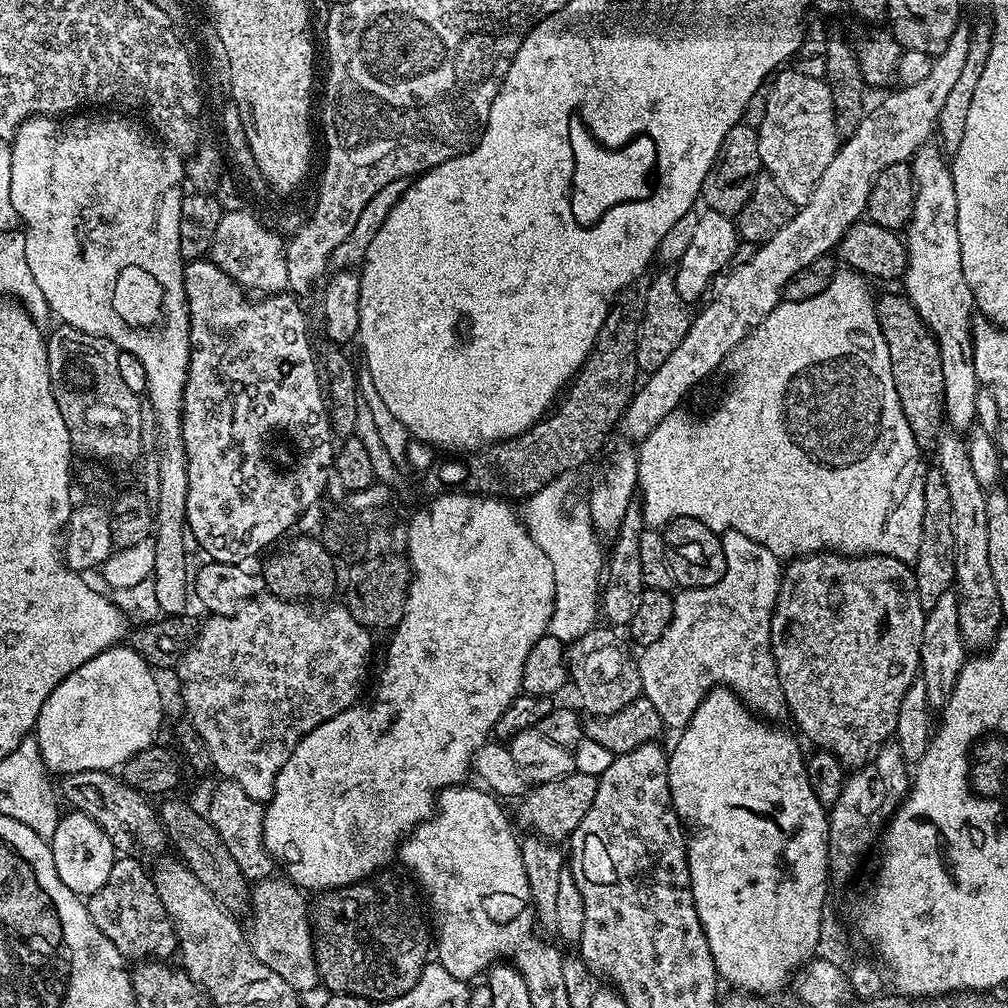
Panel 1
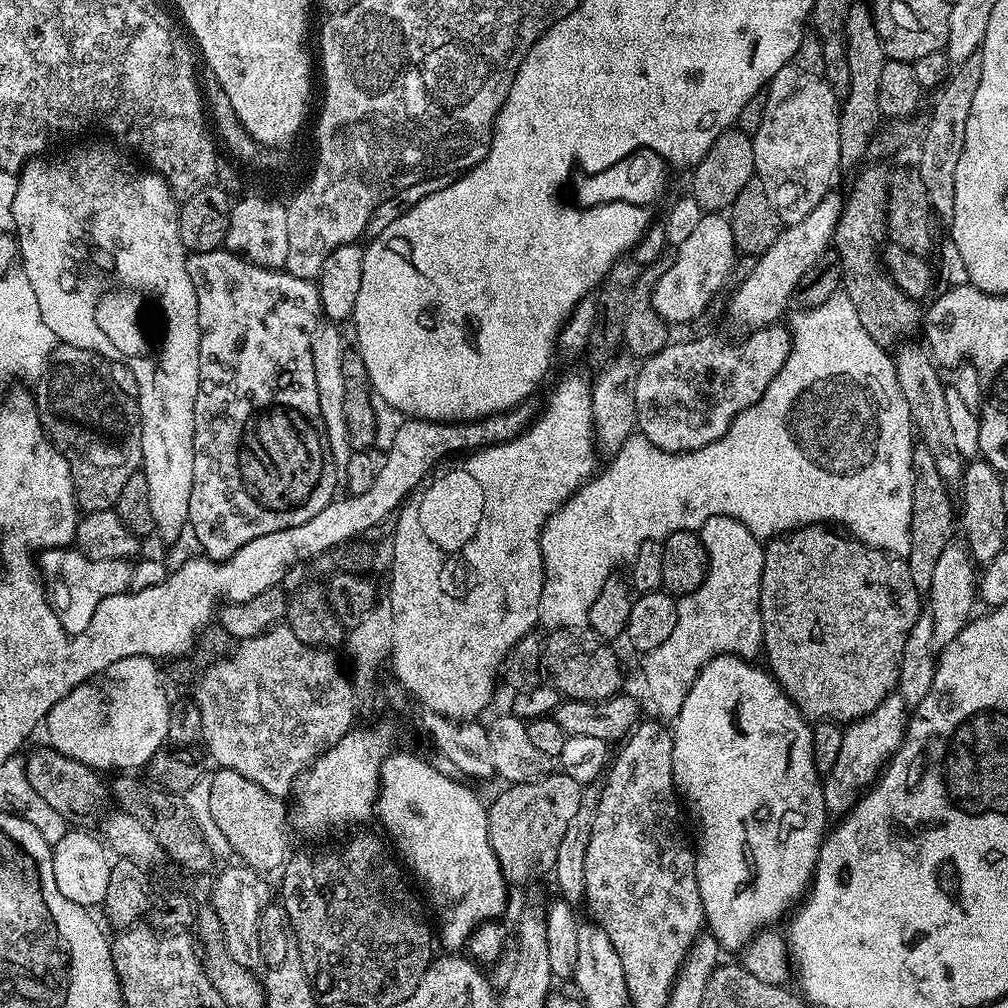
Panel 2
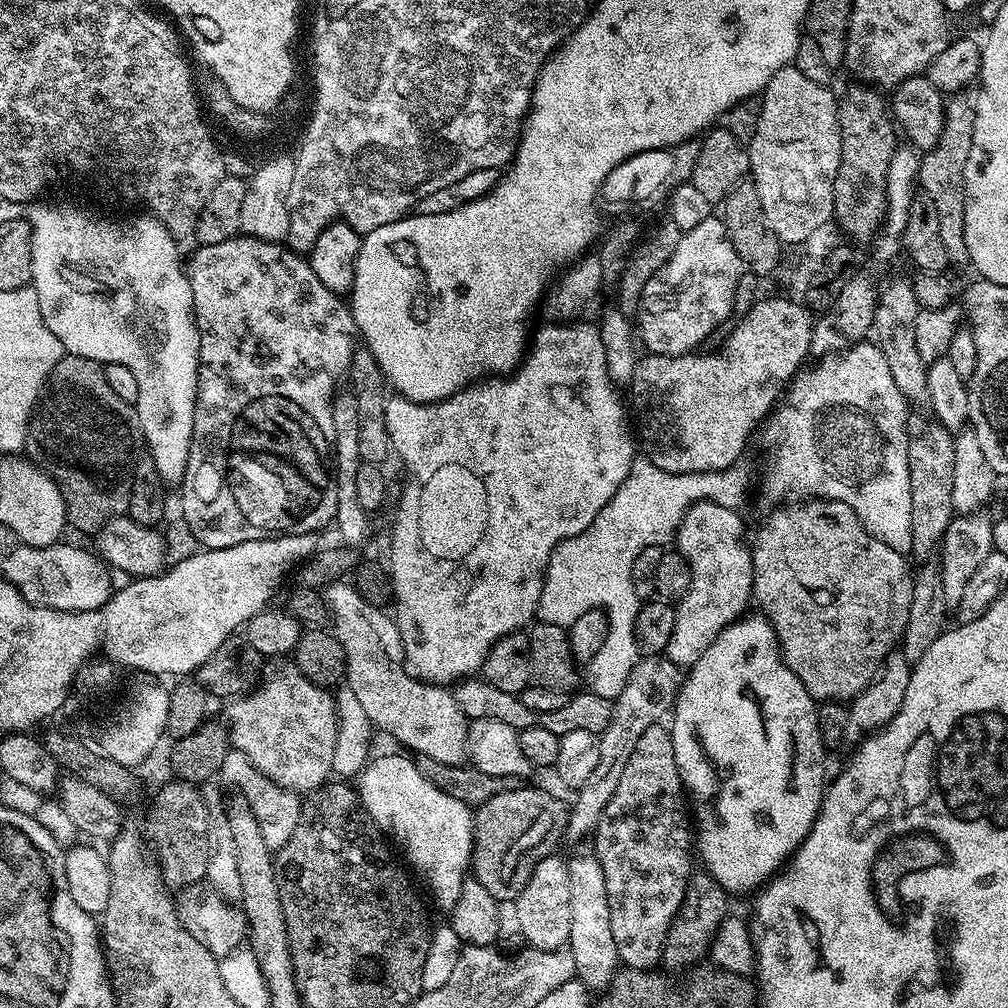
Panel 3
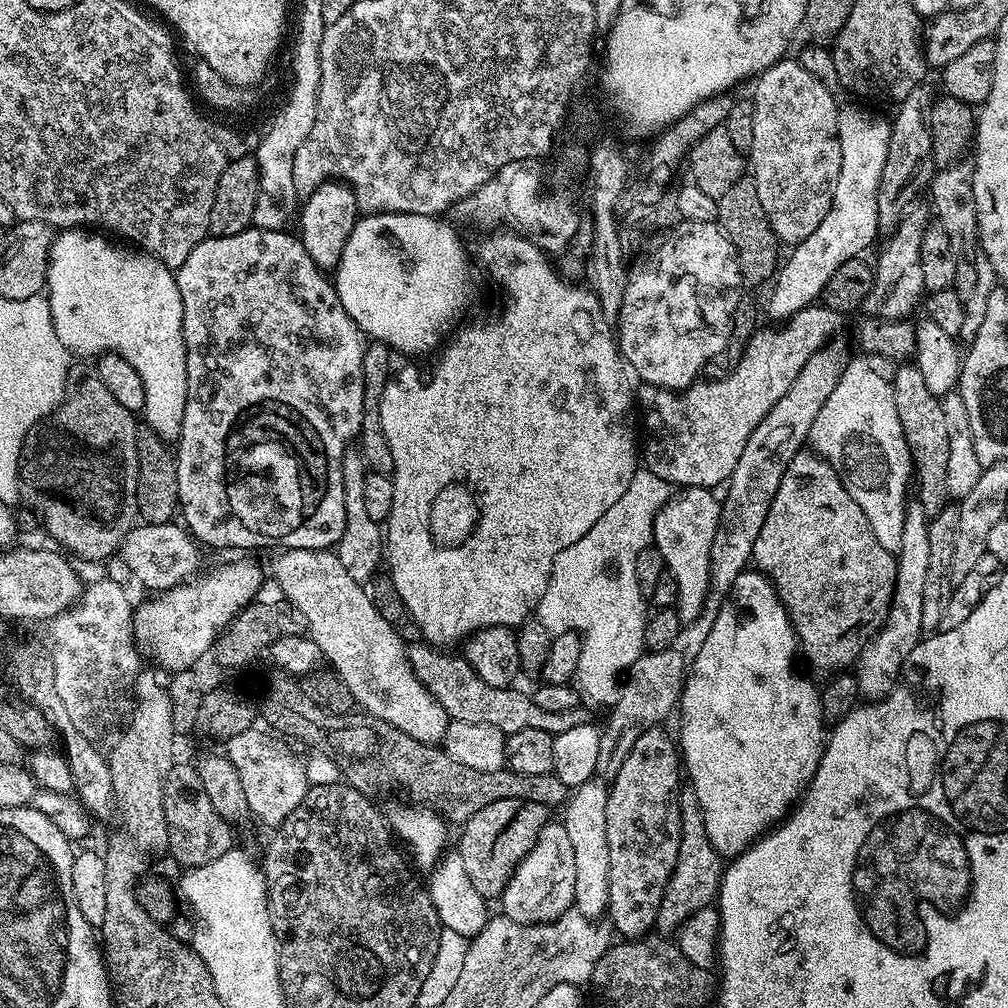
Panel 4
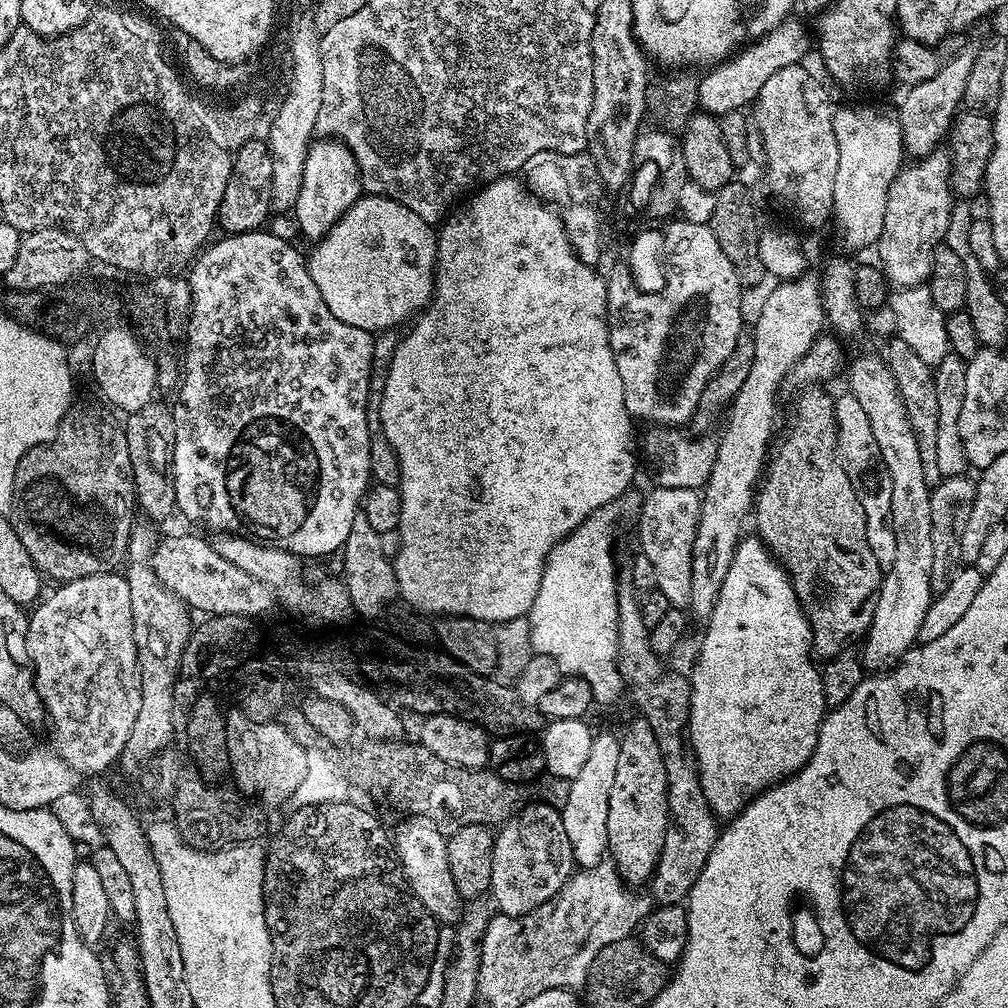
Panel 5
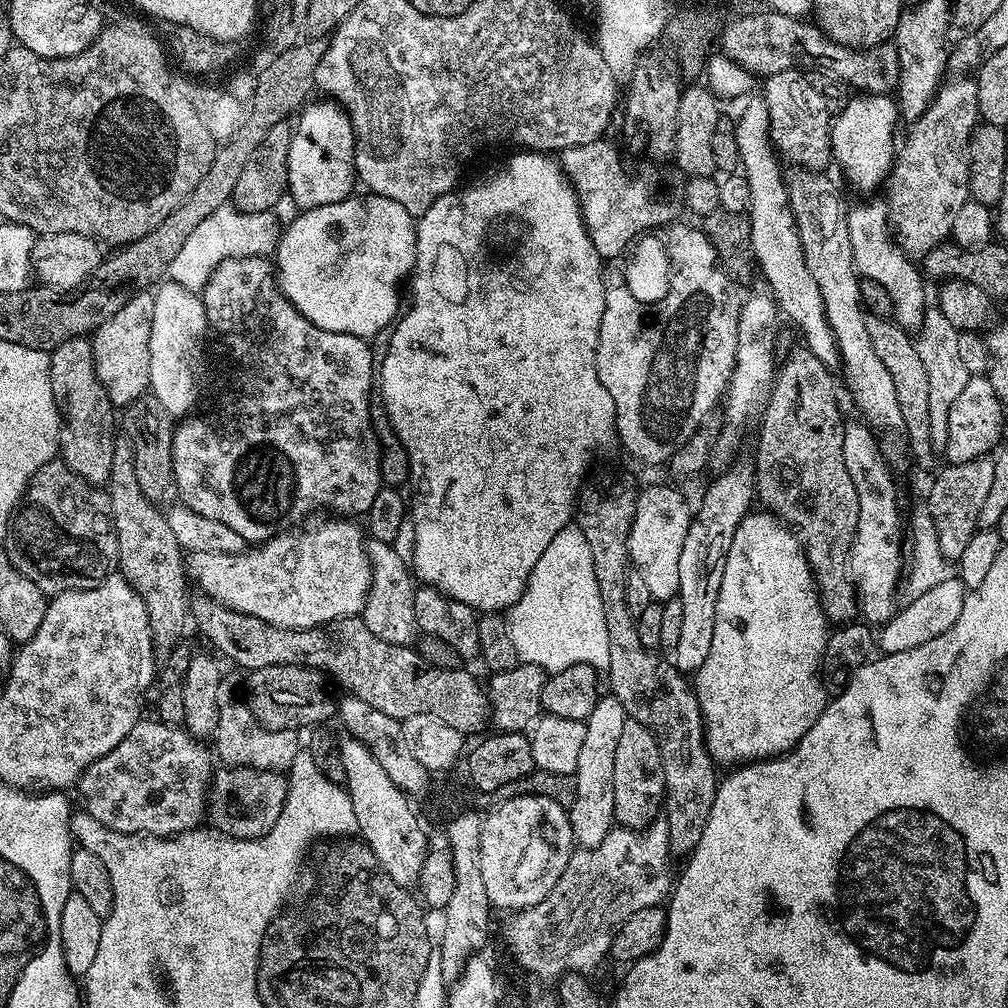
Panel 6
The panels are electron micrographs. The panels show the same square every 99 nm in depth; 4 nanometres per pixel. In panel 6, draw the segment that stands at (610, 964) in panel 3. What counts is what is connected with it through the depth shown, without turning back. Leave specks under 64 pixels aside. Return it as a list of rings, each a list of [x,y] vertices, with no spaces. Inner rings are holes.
[[[611,694],[601,695],[594,706],[590,718],[584,721],[586,739],[582,741],[582,751],[578,753],[578,766],[575,770],[576,797],[571,808],[567,809],[568,821],[572,827],[572,839],[579,847],[593,848],[610,834],[616,824],[614,814],[614,753],[622,726],[629,715],[624,711],[622,702]]]

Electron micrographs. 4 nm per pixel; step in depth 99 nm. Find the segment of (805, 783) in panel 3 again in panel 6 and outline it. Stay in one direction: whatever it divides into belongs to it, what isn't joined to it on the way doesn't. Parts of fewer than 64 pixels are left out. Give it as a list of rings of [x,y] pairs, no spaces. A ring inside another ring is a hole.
[[[753,510],[742,518],[738,530],[734,530],[734,542],[730,542],[730,550],[726,554],[726,570],[722,570],[722,590],[718,590],[718,610],[714,618],[714,642],[710,642],[710,654],[706,654],[706,662],[694,674],[694,691],[700,703],[700,712],[704,716],[704,741],[708,744],[708,753],[717,765],[739,766],[745,762],[759,762],[789,752],[818,722],[828,703],[829,693],[824,693],[824,684],[820,681],[820,668],[826,642],[830,635],[830,621],[824,617],[824,607],[820,605],[820,589],[816,586],[816,577],[812,575],[812,567],[800,545],[800,539],[778,516],[767,510]]]

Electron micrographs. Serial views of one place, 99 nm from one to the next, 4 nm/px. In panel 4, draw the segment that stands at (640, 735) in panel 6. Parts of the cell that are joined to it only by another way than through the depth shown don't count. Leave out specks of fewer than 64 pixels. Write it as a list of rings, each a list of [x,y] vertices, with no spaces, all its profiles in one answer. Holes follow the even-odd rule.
[[[657,726],[644,731],[608,789],[606,846],[610,849],[610,886],[606,916],[624,938],[639,938],[653,931],[662,894],[678,860],[682,762],[677,741],[664,730]]]

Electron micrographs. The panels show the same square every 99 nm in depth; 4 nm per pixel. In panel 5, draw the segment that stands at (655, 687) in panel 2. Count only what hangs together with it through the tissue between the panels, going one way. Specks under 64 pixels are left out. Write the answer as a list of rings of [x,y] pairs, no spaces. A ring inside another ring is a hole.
[[[653,487],[652,493],[644,500],[644,505],[640,508],[640,548],[639,551],[646,558],[650,558],[650,562],[654,565],[654,574],[658,577],[656,587],[662,594],[666,594],[669,605],[674,608],[687,609],[690,602],[690,574],[692,573],[692,547],[694,546],[694,534],[698,526],[698,518],[700,517],[700,497],[701,493],[694,488],[658,488]]]

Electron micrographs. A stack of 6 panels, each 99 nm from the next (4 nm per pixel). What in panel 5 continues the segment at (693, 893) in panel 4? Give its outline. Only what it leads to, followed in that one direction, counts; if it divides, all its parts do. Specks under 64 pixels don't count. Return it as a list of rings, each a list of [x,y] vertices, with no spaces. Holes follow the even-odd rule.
[[[621,587],[616,593],[618,598],[618,666],[624,675],[627,691],[632,692],[632,700],[640,707],[639,715],[646,722],[650,722],[650,730],[654,730],[654,738],[658,738],[658,750],[662,750],[662,762],[666,762],[666,786],[668,787],[668,829],[666,842],[662,842],[662,854],[656,863],[656,873],[650,881],[650,895],[657,905],[683,905],[688,899],[694,882],[706,866],[706,858],[710,858],[710,850],[714,850],[718,835],[718,818],[710,810],[706,802],[706,794],[702,794],[702,782],[696,755],[688,737],[688,723],[690,722],[690,698],[692,685],[687,675],[679,676],[676,672],[664,669],[665,661],[654,650],[648,641],[650,629],[646,622],[642,622],[642,614],[637,597],[631,587]]]

